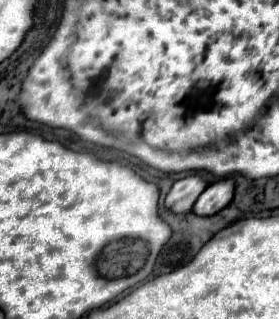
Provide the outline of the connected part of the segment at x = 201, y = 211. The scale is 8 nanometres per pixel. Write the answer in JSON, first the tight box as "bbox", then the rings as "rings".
{"bbox":[193,179,235,215],"rings":[[[221,179],[215,181],[213,185],[209,185],[201,197],[195,201],[193,211],[197,215],[215,215],[217,211],[221,211],[223,207],[227,207],[233,199],[233,191],[235,191],[235,181],[233,179]]]}

